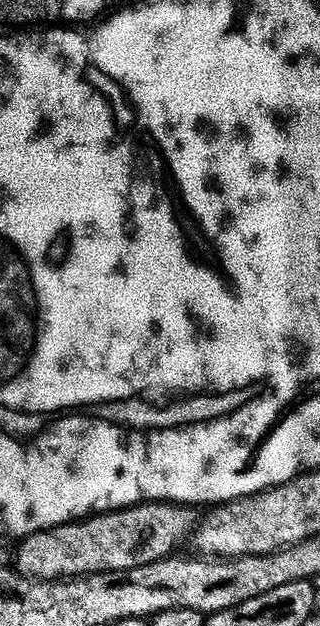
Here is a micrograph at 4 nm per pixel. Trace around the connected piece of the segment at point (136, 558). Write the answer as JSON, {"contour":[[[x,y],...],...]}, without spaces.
{"contour":[[[152,502],[125,510],[98,512],[85,520],[31,534],[16,556],[17,573],[43,582],[81,579],[83,576],[120,573],[171,557],[194,530],[195,511],[185,504]]]}

